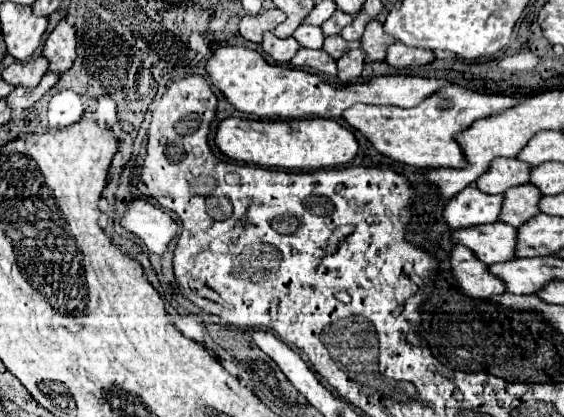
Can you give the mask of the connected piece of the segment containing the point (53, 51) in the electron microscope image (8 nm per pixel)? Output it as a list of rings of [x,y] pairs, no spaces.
[[[60,20],[58,26],[48,34],[42,54],[50,62],[52,72],[62,74],[70,70],[76,58],[76,30],[66,20]]]

